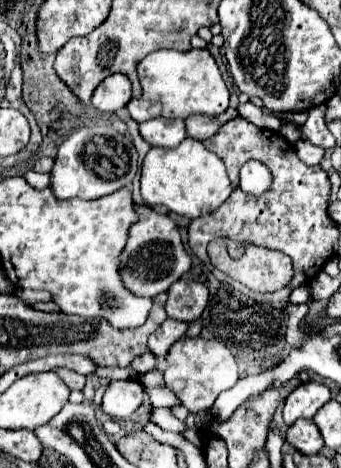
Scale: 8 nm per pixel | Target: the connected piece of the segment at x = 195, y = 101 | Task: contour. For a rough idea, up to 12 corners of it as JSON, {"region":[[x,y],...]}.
{"region":[[209,50],[139,62],[135,122],[219,116],[229,90]]}

